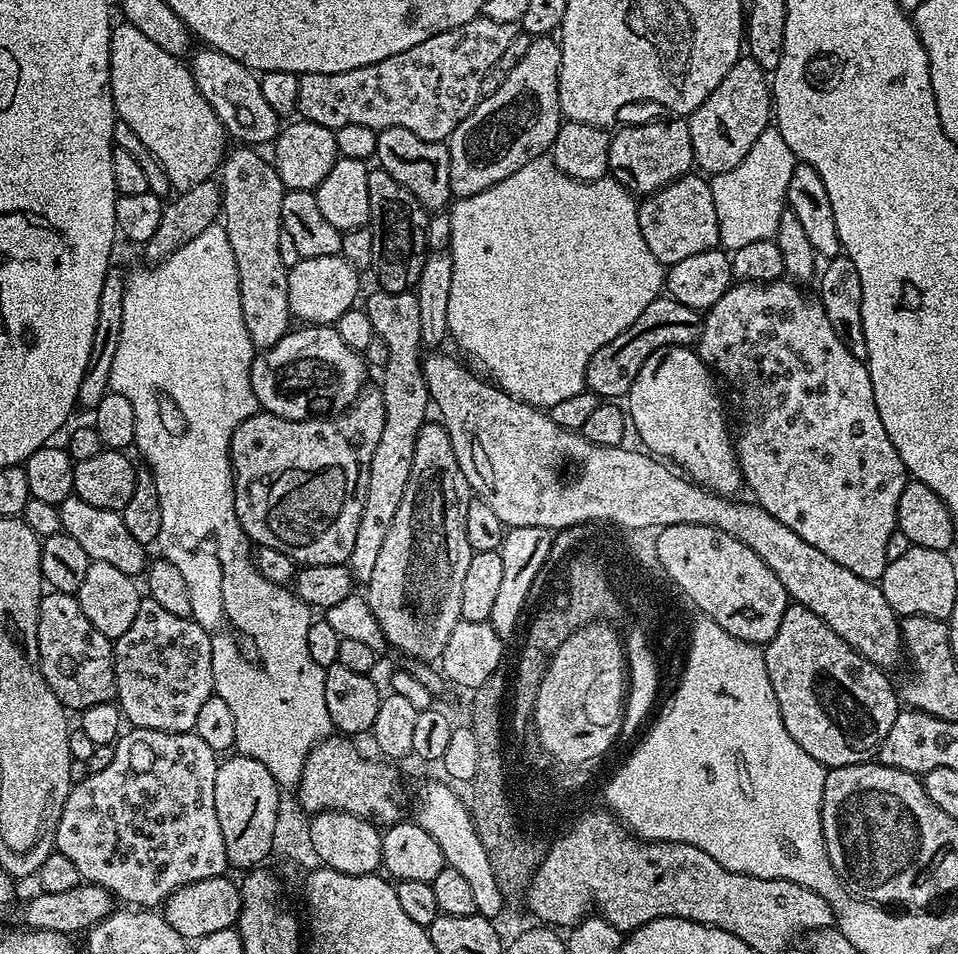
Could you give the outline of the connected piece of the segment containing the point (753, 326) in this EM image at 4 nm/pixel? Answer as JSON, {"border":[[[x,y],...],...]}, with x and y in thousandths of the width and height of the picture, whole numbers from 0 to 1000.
{"border":[[[823,291],[805,294],[803,298],[765,297],[758,308],[754,308],[754,312],[749,312],[749,317],[745,317],[745,321],[734,328],[729,368],[733,379],[772,414],[772,454],[769,452],[766,457],[768,483],[772,485],[776,506],[789,519],[786,520],[788,527],[812,543],[816,551],[825,551],[833,564],[858,577],[862,585],[871,585],[875,593],[883,593],[887,602],[896,602],[896,606],[914,610],[927,592],[925,568],[929,568],[929,560],[937,557],[937,522],[942,522],[942,514],[950,506],[950,500],[944,494],[942,480],[937,480],[937,472],[933,472],[933,463],[929,463],[929,455],[925,455],[925,447],[921,447],[921,438],[916,438],[916,426],[912,421],[912,405],[908,400],[905,381],[899,374],[887,371],[879,354],[875,354],[871,342],[866,342],[866,333],[862,333],[862,325],[855,313],[848,311],[847,314],[838,304],[834,297]]]}

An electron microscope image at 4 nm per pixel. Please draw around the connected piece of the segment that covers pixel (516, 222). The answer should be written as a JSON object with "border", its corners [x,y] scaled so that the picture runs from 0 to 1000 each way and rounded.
{"border":[[[567,162],[549,170],[545,178],[537,178],[532,187],[524,187],[524,191],[503,199],[503,203],[477,209],[471,215],[470,223],[473,290],[466,333],[471,355],[476,355],[485,374],[494,373],[506,386],[504,389],[513,395],[518,406],[558,428],[577,428],[582,426],[582,421],[591,421],[591,417],[599,417],[599,413],[611,410],[612,384],[616,384],[618,372],[629,361],[637,358],[637,354],[645,354],[653,342],[662,342],[662,333],[666,333],[670,325],[674,325],[674,321],[678,321],[678,317],[694,305],[695,281],[687,275],[687,270],[683,270],[683,266],[678,266],[678,258],[674,258],[674,249],[670,249],[670,237],[666,237],[665,206],[638,187],[600,189],[587,182],[580,171]]]}

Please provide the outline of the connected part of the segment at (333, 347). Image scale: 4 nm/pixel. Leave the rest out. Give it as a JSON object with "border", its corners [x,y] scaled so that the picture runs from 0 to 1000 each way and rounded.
{"border":[[[313,342],[313,345],[303,346],[294,355],[292,355],[286,363],[275,366],[270,371],[263,374],[263,387],[261,388],[261,400],[263,408],[267,414],[267,422],[272,429],[287,436],[293,436],[300,440],[324,440],[327,438],[338,438],[343,434],[354,434],[366,428],[371,423],[374,416],[381,410],[380,397],[383,396],[385,387],[382,385],[382,378],[375,369],[365,367],[365,363],[361,363],[357,358],[357,354],[351,349],[350,343],[347,342]]]}

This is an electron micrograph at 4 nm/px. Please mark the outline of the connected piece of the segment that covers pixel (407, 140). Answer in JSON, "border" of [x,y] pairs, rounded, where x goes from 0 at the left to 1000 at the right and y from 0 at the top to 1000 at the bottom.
{"border":[[[407,132],[392,139],[392,162],[396,175],[402,176],[407,187],[420,191],[428,203],[441,212],[448,220],[463,220],[473,209],[470,199],[470,161],[467,150],[457,147],[436,145],[436,140],[428,136],[420,136],[420,132]]]}

